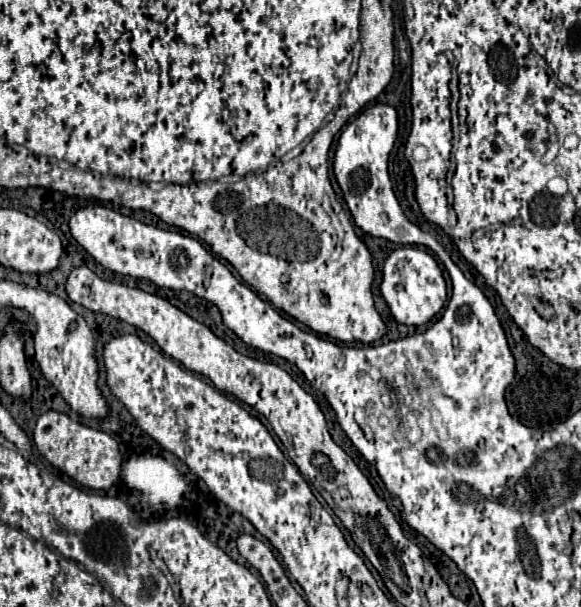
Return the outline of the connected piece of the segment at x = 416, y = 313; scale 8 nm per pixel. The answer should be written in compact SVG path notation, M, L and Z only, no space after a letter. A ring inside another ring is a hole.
M398 247L382 267L382 297L386 299L392 317L402 325L426 325L446 303L446 283L436 259L420 247Z

